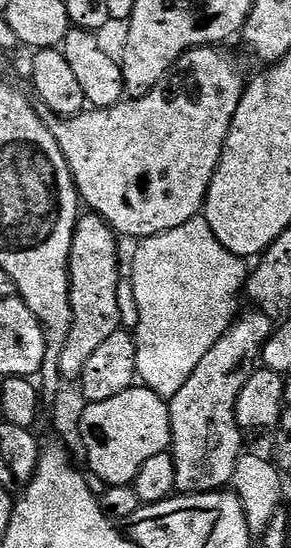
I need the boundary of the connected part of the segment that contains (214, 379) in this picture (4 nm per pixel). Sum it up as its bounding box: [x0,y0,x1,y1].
[170,311,273,494]

